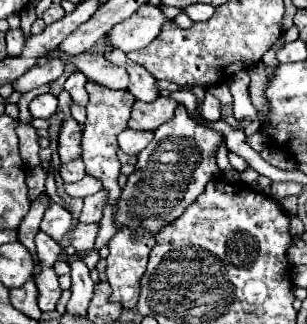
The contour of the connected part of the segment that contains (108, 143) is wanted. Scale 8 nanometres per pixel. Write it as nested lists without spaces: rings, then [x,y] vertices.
[[[86,82],[86,90],[90,96],[90,102],[86,106],[88,118],[86,118],[86,124],[82,130],[82,160],[86,164],[86,174],[98,178],[102,182],[102,190],[108,194],[108,200],[104,206],[104,216],[100,220],[100,228],[98,228],[98,236],[96,236],[96,244],[94,244],[94,250],[100,250],[116,234],[114,212],[116,212],[116,206],[120,200],[120,192],[122,192],[122,188],[118,186],[120,160],[116,156],[116,152],[118,152],[116,136],[128,128],[130,110],[132,110],[132,104],[136,102],[136,98],[128,90],[112,90],[106,86],[98,86],[96,82]]]

